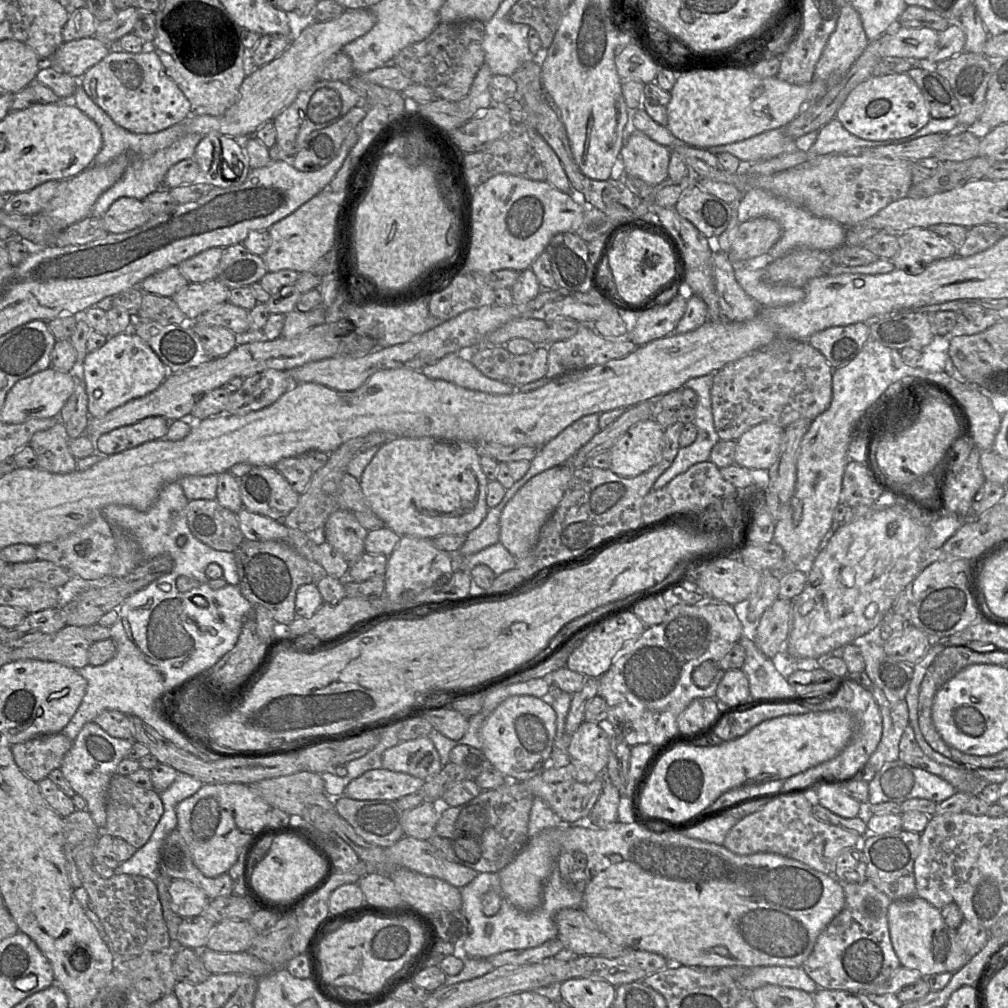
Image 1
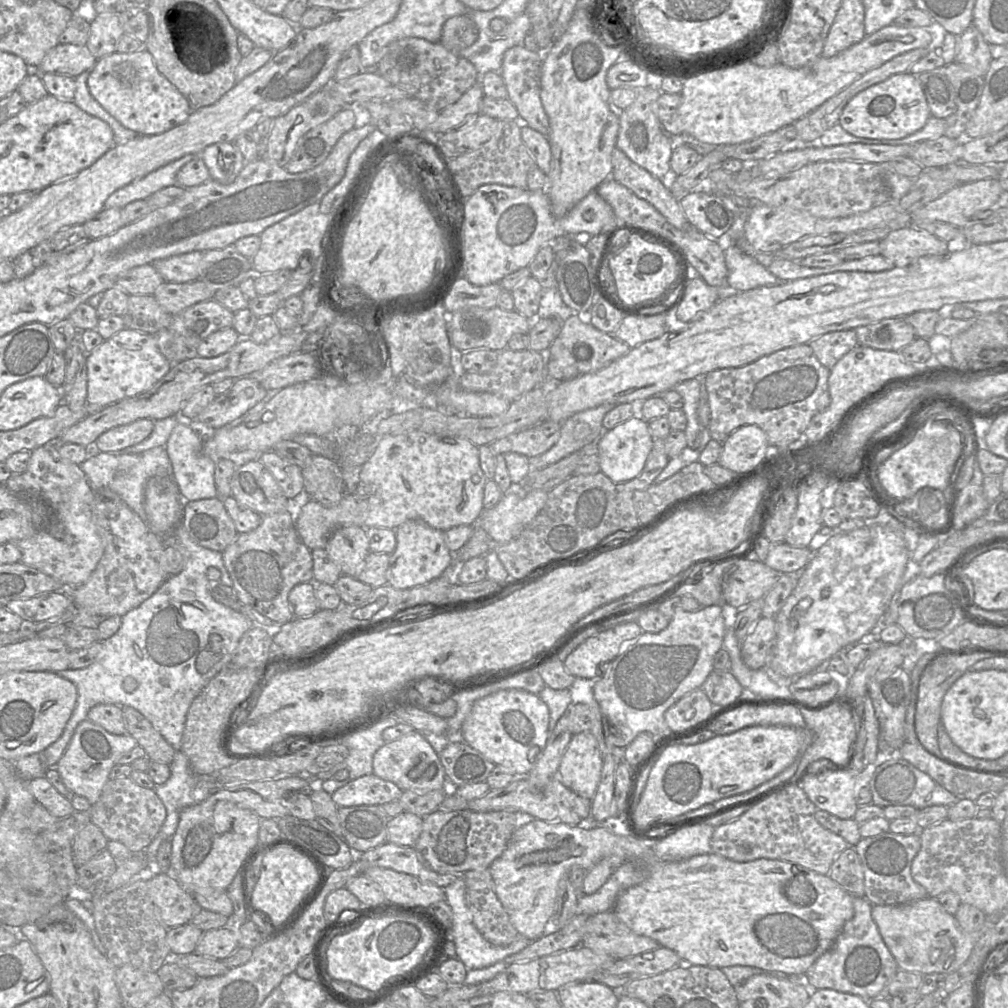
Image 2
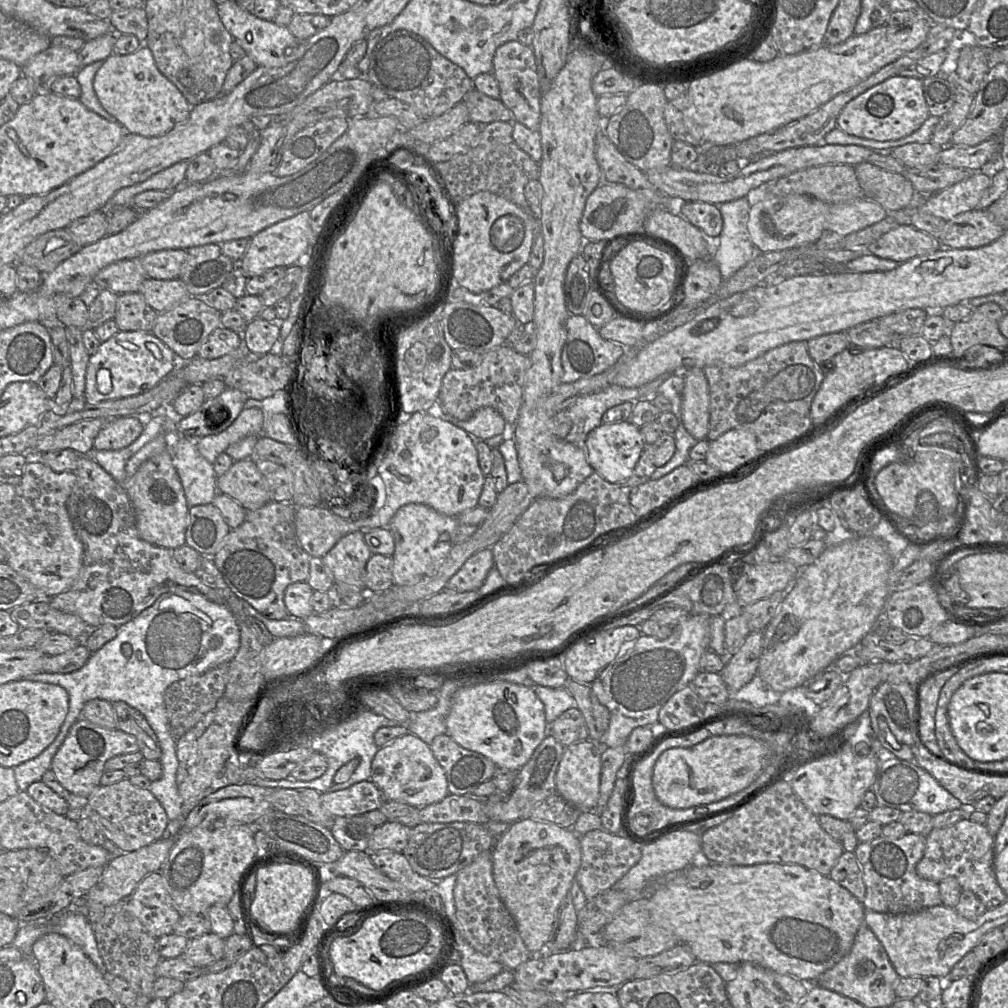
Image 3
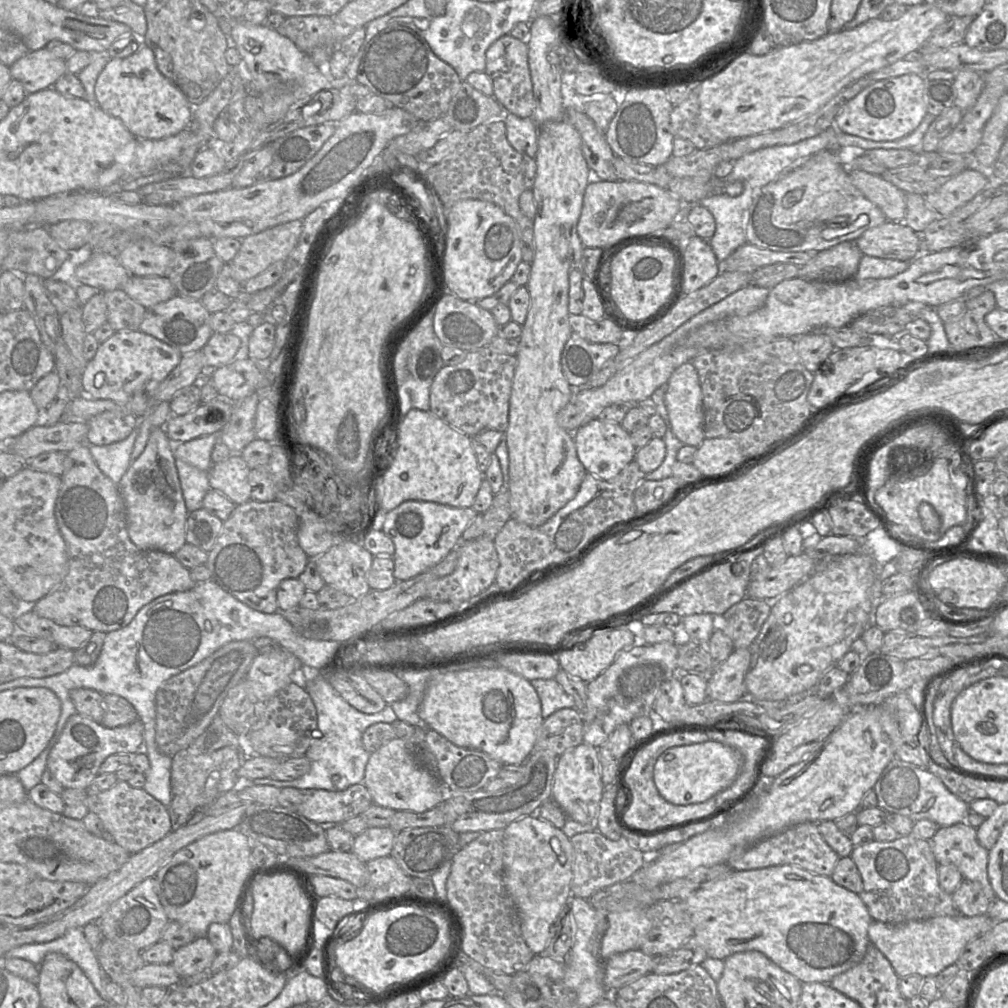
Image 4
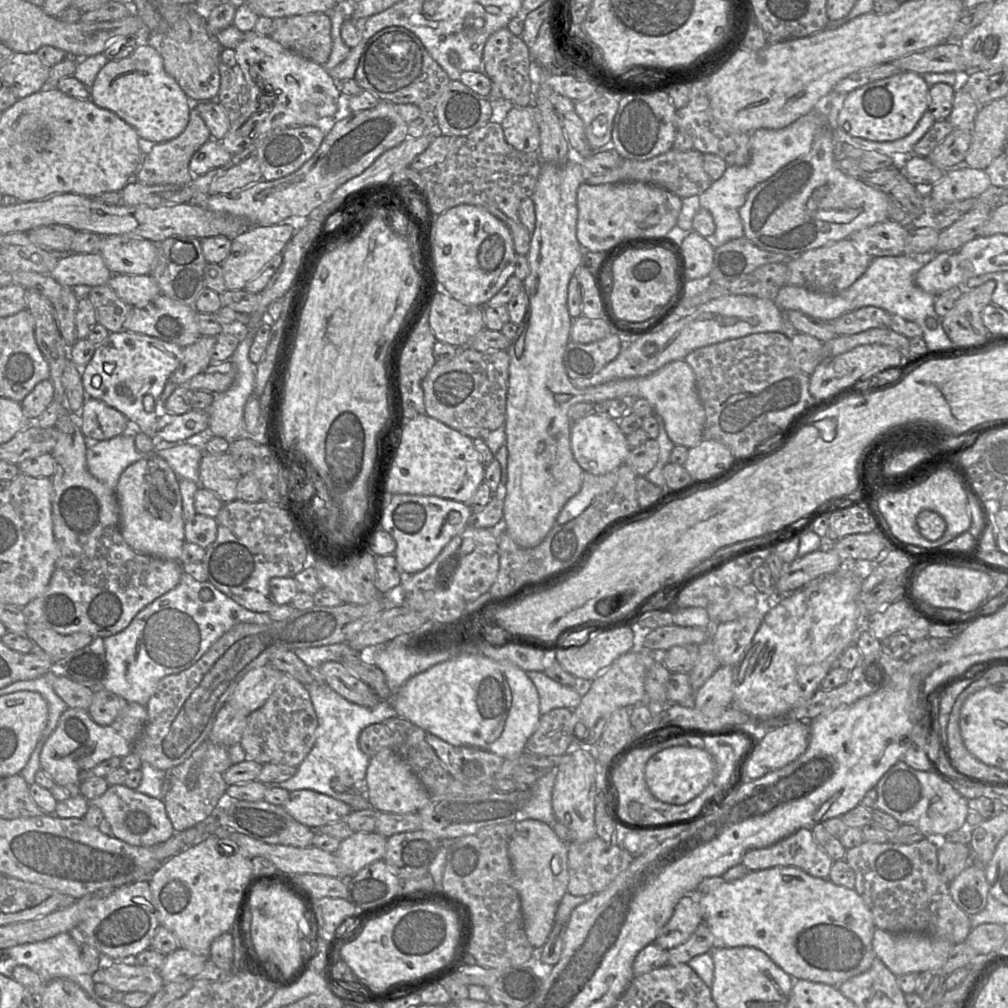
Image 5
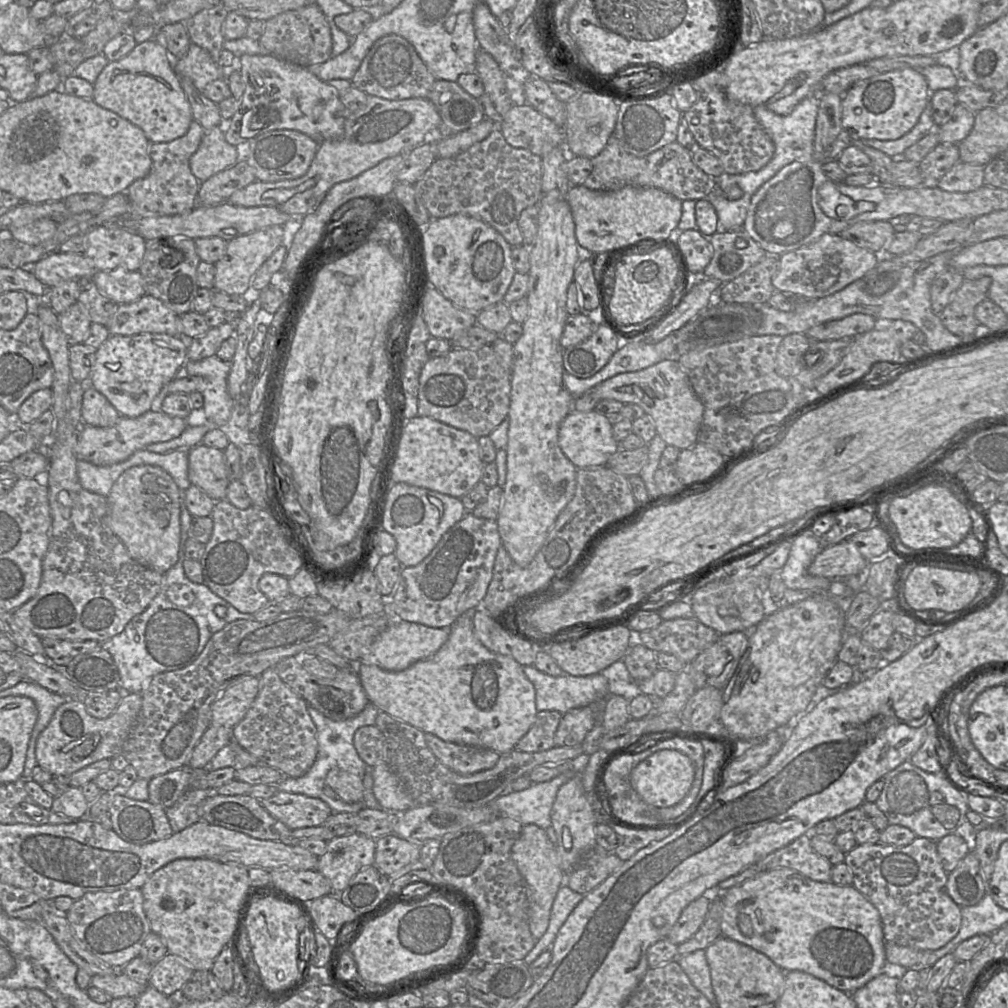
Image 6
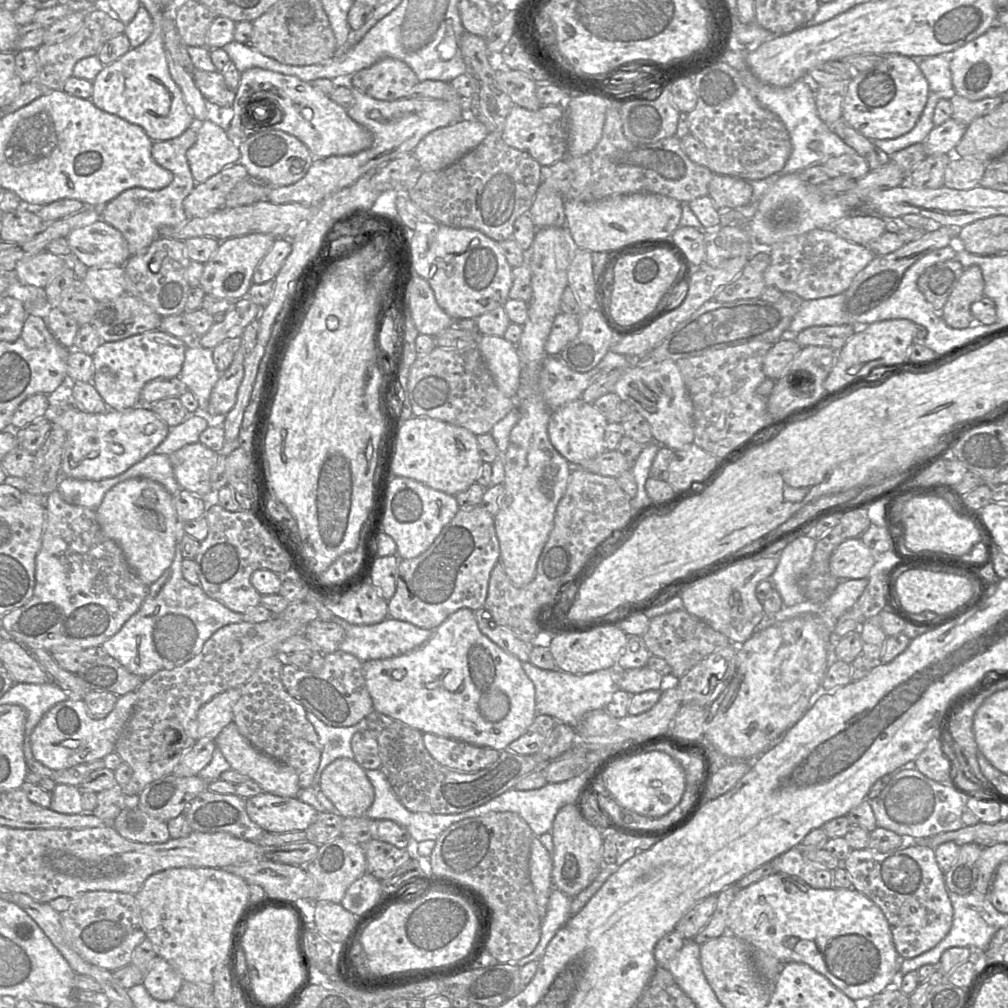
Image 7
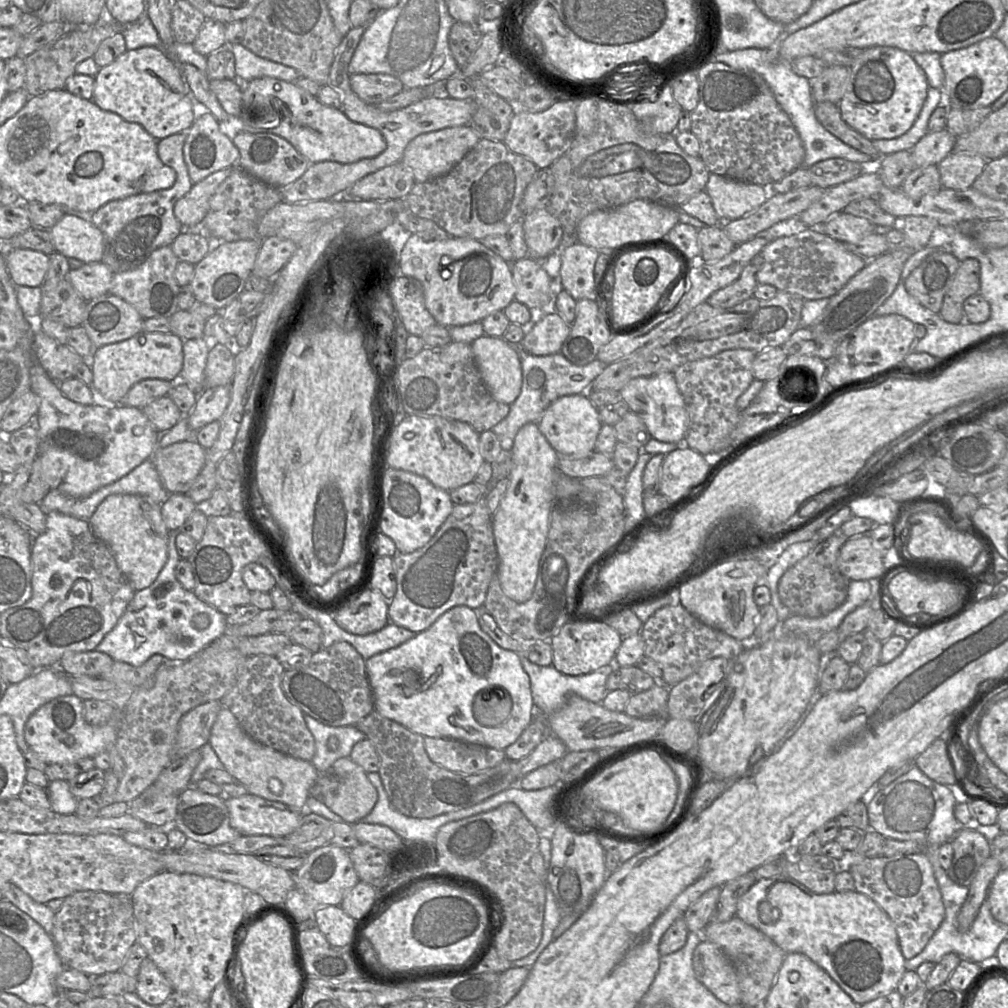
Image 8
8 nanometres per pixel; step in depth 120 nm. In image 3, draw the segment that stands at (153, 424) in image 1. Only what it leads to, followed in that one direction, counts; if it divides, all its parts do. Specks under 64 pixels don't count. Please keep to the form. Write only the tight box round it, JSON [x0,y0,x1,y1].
[94,416,143,450]

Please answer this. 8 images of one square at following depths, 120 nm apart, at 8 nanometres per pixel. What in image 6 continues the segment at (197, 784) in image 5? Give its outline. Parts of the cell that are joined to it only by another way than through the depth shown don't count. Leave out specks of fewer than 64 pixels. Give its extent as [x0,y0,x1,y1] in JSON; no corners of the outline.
[166,789,217,832]

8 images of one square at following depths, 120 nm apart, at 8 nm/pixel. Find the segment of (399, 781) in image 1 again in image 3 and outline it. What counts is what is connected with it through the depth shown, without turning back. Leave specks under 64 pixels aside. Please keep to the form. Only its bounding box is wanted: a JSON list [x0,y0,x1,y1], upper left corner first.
[321,780,386,817]

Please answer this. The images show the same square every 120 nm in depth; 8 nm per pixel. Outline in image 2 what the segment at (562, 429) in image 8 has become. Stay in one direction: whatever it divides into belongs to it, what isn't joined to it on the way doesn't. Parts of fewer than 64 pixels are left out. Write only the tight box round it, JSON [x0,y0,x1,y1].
[598,417,653,483]

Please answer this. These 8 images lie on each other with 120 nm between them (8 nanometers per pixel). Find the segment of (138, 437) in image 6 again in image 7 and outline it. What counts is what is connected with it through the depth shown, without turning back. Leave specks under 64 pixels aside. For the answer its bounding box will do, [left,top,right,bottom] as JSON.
[46,394,170,481]

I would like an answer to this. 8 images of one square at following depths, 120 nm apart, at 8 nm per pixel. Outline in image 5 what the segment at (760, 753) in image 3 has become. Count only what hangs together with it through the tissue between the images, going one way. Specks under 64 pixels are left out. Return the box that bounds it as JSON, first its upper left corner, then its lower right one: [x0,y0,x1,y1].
[644,746,714,805]

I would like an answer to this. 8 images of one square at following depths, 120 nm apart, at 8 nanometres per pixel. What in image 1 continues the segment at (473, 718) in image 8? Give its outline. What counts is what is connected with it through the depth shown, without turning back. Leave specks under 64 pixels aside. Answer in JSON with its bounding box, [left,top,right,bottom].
[480,695,556,781]

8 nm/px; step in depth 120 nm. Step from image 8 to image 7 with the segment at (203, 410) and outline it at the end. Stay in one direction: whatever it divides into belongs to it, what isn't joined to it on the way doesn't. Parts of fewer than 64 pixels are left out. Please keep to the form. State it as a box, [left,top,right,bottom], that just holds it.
[207,339,246,416]

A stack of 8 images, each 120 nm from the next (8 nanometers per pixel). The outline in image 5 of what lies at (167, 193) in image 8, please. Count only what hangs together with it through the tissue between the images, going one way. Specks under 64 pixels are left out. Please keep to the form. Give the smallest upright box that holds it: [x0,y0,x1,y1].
[133,105,210,186]

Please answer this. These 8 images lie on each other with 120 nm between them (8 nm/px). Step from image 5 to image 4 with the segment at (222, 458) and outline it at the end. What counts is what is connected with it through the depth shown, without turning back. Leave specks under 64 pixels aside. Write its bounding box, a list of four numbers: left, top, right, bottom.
[208,453,251,505]

